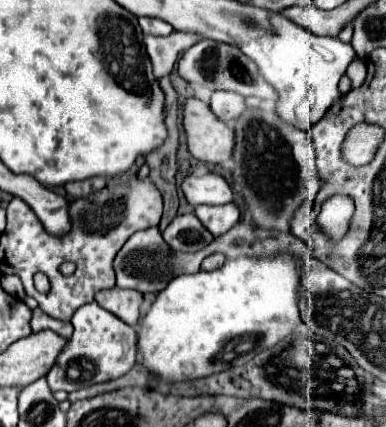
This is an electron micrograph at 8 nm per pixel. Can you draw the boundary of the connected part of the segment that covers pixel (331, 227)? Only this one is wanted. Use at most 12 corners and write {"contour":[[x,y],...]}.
{"contour":[[347,195],[323,201],[317,225],[341,241],[351,227],[355,201]]}

